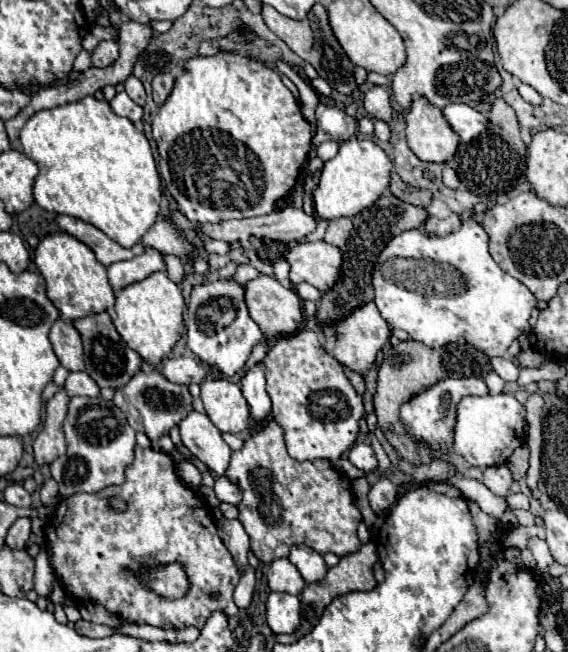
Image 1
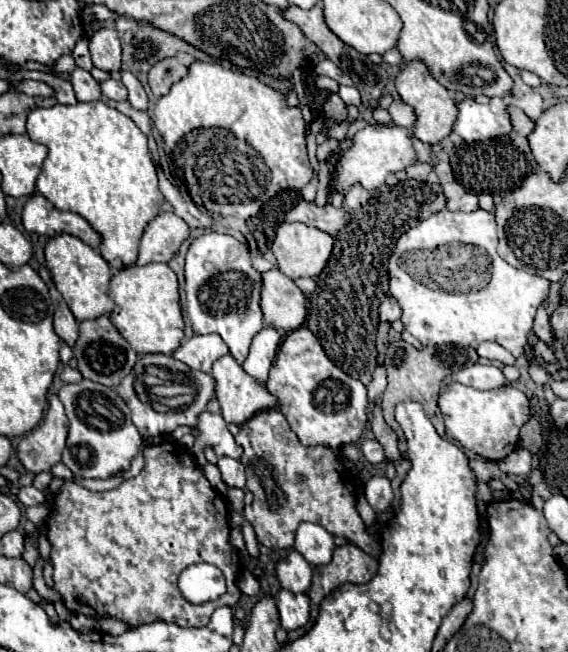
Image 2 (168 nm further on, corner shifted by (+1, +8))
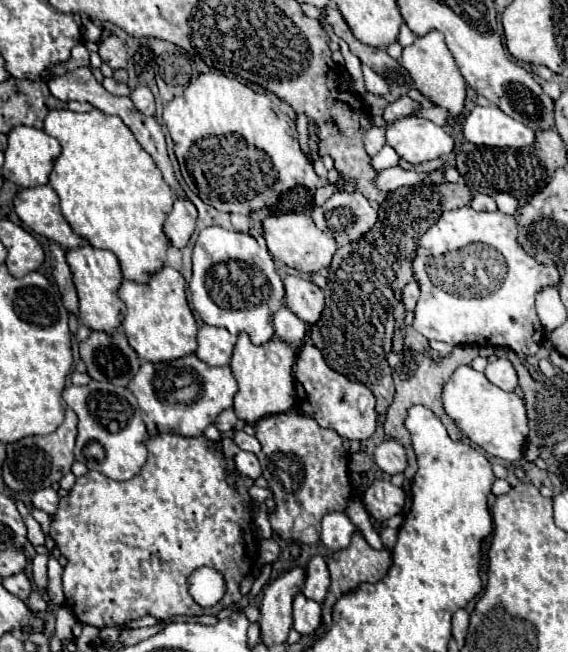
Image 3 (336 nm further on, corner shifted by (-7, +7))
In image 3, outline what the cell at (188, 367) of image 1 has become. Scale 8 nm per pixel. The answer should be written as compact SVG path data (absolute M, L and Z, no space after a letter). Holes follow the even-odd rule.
M203 325L197 335L199 347L197 347L195 355L211 367L225 367L231 361L235 341L237 341L237 337L231 335L227 329Z

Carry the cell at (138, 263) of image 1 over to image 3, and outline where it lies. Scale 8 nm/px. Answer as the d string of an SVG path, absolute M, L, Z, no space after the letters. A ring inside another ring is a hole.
M175 199L173 211L167 215L165 225L163 225L163 231L169 239L169 245L183 249L191 239L191 233L195 229L195 221L197 221L195 205L191 201Z

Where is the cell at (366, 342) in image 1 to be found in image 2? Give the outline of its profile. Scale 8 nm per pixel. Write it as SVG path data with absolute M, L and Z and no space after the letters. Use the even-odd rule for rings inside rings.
M387 296L383 300L383 304L379 306L379 318L381 318L381 322L395 322L397 318L401 318L401 308L395 298Z

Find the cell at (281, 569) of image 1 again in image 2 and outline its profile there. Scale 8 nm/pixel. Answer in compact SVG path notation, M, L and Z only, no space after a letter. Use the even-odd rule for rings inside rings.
M291 552L277 564L277 578L283 588L291 592L307 592L311 586L313 568L299 552Z

